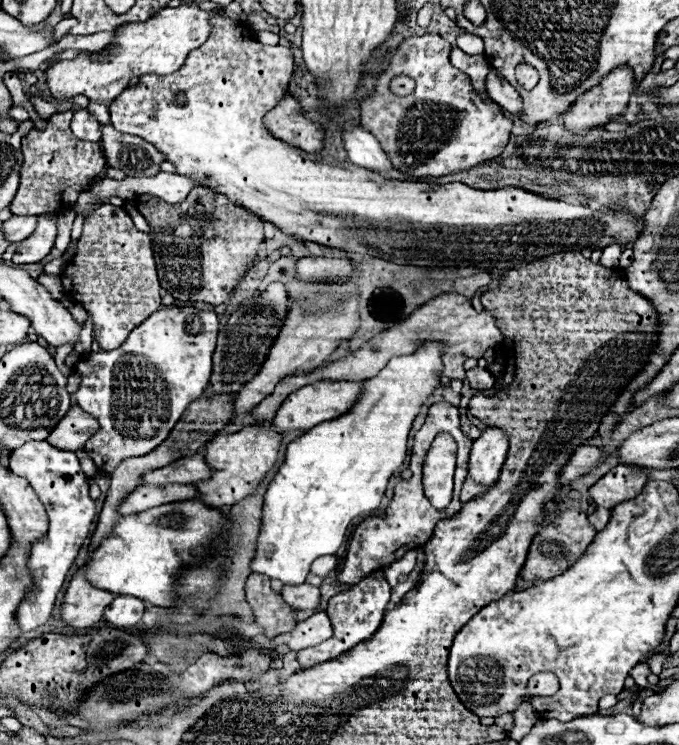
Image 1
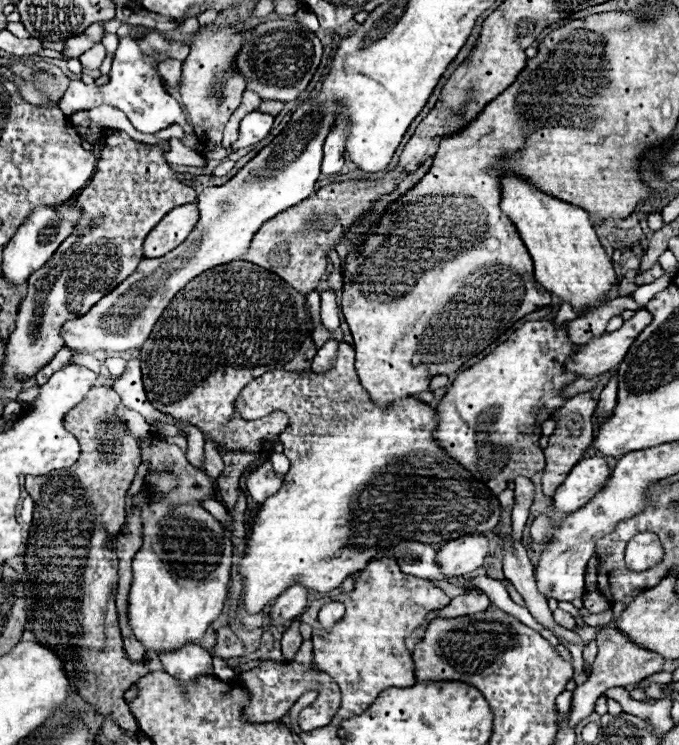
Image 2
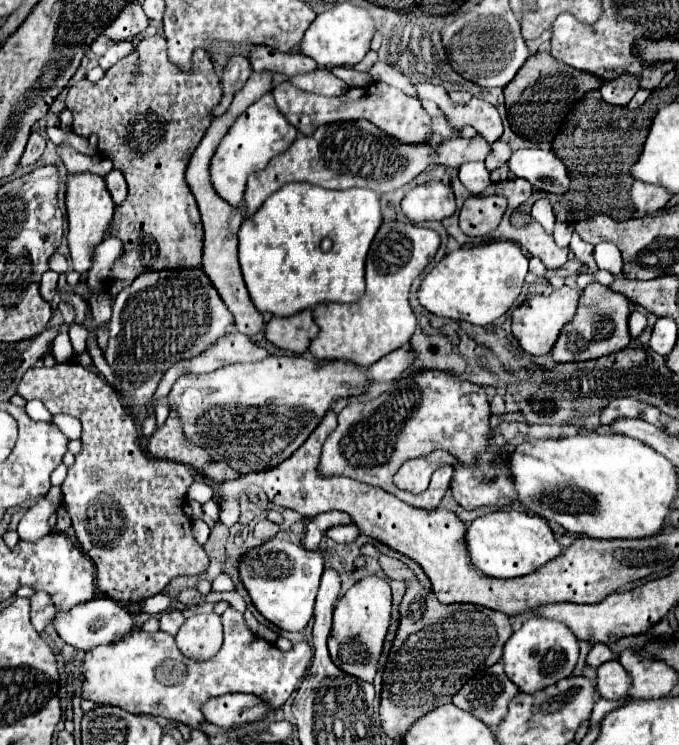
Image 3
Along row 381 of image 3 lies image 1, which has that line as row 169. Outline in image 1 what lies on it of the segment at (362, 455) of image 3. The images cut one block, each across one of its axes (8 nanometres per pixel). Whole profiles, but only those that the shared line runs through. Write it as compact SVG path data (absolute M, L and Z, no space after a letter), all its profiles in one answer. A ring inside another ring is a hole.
M438 34L406 38L392 56L388 70L384 70L384 74L378 78L376 94L362 100L362 126L378 138L384 152L392 160L392 166L400 172L408 172L412 176L446 176L500 156L504 152L504 146L508 144L514 126L512 118L506 118L504 110L498 104L484 100L474 90L470 76L450 64L450 50L452 46ZM398 74L410 76L416 82L416 88L410 96L396 96L390 92L390 80Z

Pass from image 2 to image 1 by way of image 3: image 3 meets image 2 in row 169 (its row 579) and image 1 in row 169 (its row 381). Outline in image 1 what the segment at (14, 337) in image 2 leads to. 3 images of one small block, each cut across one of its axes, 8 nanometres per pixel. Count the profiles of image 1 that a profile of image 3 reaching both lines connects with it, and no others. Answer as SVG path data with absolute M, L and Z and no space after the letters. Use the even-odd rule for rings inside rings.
M70 110L56 112L46 120L44 130L32 128L22 138L24 164L20 168L20 188L14 196L10 210L16 216L38 216L42 212L68 210L78 194L98 180L108 168L106 158L96 142L84 142L70 132Z

